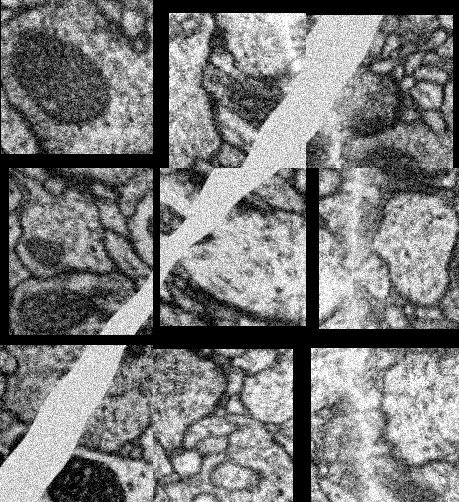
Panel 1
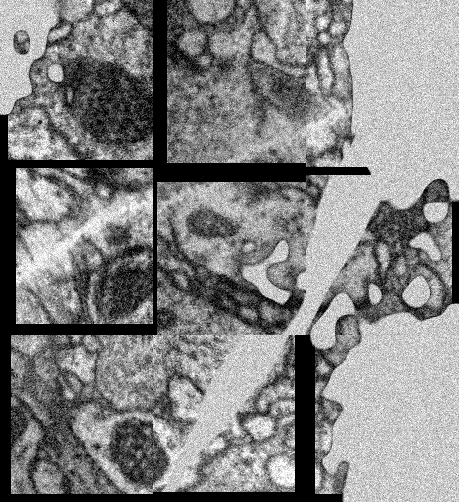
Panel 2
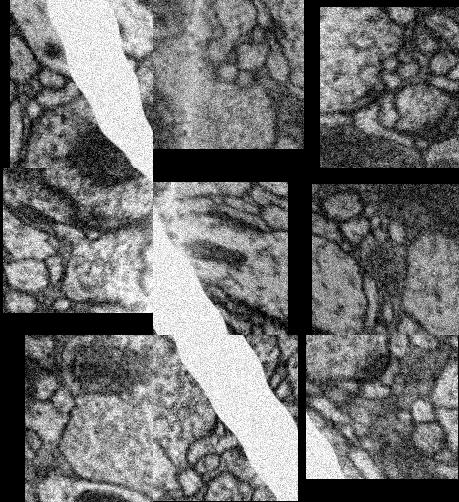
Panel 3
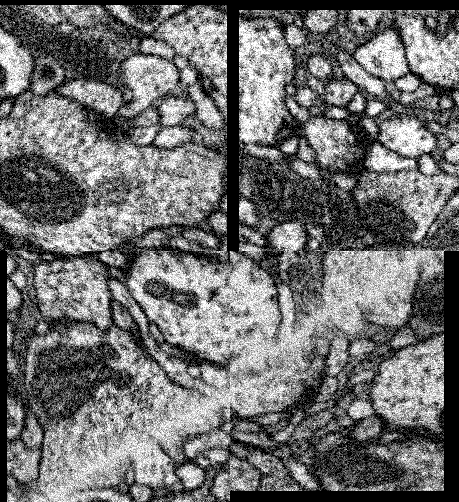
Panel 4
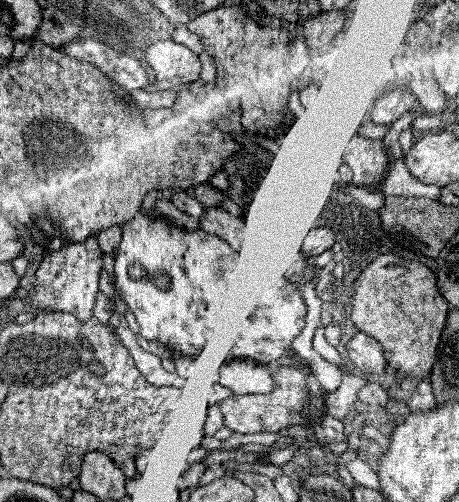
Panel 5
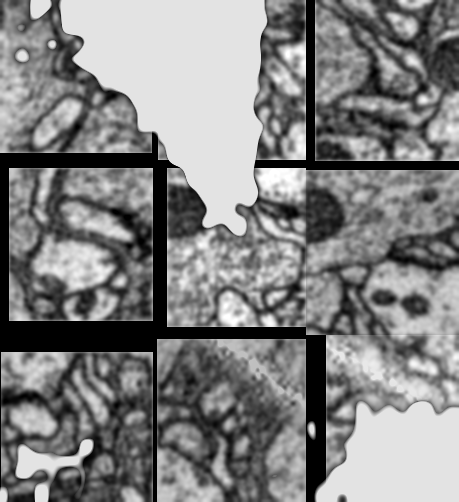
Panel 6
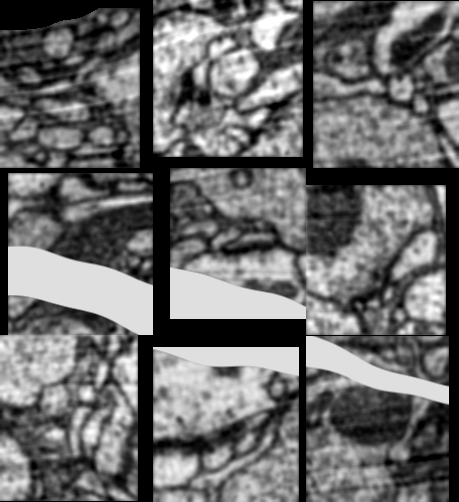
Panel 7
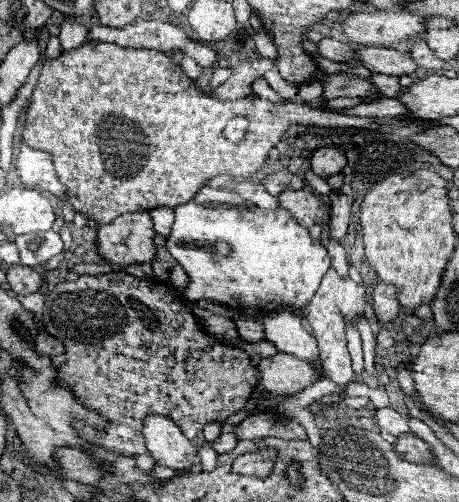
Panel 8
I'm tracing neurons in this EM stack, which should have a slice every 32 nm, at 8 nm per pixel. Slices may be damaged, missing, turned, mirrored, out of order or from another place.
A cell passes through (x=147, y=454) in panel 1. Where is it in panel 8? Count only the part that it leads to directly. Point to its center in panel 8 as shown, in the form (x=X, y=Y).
(x=167, y=445)

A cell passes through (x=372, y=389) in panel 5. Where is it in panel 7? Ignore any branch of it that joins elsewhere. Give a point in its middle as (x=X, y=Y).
(x=56, y=433)

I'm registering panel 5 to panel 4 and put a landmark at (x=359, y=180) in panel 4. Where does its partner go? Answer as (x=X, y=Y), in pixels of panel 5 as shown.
(x=381, y=199)

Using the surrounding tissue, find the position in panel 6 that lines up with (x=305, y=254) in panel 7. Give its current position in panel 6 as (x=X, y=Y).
(x=361, y=266)

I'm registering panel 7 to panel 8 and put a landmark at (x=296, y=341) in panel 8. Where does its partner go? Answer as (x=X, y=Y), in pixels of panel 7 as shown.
(x=162, y=475)

